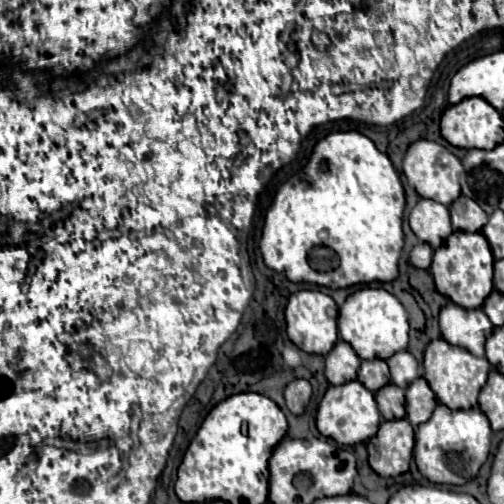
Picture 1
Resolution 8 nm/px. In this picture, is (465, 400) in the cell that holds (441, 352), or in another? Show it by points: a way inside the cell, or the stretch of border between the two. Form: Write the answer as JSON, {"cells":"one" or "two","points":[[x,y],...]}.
{"cells":"one","points":[[463,390]]}

